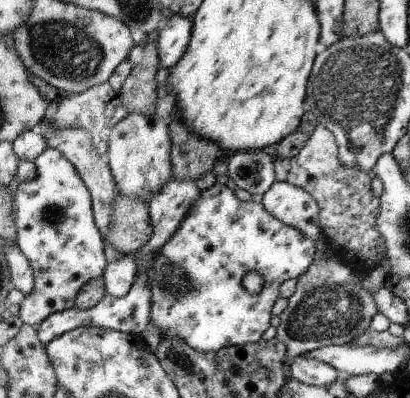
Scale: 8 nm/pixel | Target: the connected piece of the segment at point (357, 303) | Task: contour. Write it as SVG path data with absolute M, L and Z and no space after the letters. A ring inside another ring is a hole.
M317 262L310 264L309 271L301 275L296 282L296 291L288 299L284 313L280 315L280 325L277 327L277 338L288 346L288 358L294 360L300 354L331 345L346 345L353 343L358 336L364 335L370 328L371 321L376 316L376 304L370 292L362 290L354 280L352 272L338 262Z

